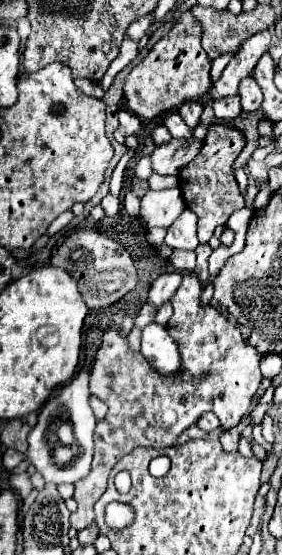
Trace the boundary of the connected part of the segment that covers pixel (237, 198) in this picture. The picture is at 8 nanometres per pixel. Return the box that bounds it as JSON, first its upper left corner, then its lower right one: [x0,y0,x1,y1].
[179,124,245,244]

